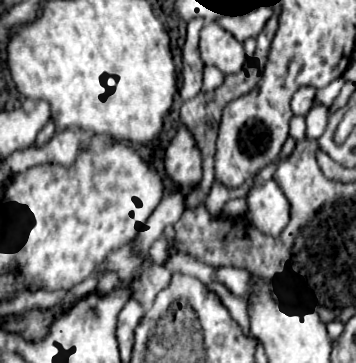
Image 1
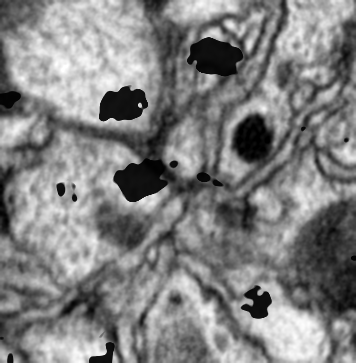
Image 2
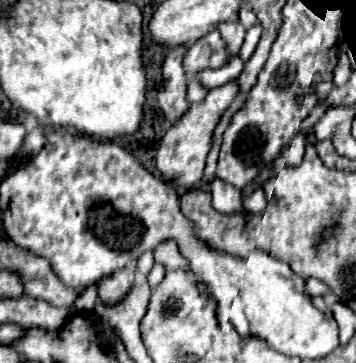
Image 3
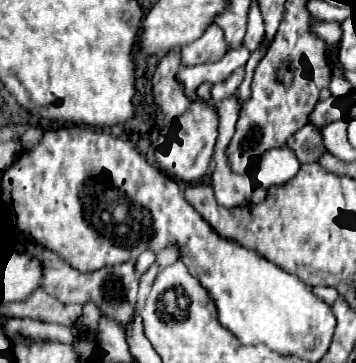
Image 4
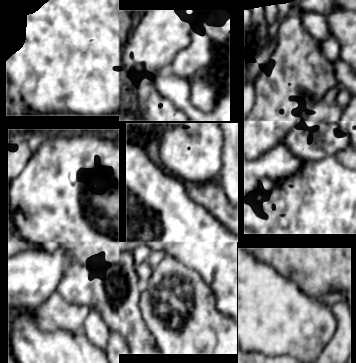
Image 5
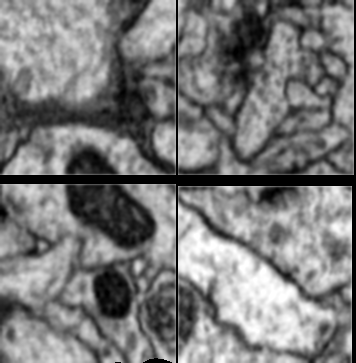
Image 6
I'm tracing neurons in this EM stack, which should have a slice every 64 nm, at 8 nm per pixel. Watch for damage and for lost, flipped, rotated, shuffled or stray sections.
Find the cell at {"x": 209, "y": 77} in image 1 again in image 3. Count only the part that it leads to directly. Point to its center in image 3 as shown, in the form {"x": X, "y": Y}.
{"x": 195, "y": 92}

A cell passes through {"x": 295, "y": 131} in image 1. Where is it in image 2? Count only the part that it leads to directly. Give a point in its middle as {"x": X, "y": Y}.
{"x": 323, "y": 98}

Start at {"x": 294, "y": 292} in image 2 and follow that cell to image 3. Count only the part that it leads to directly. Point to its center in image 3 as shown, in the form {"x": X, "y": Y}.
{"x": 315, "y": 288}

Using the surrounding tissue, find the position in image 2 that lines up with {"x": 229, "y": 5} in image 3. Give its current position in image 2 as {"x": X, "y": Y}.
{"x": 232, "y": 0}

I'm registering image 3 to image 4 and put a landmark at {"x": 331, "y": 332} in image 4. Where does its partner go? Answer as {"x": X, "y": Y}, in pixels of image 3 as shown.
{"x": 334, "y": 326}

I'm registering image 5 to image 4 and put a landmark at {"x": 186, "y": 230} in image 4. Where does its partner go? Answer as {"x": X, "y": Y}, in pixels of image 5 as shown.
{"x": 193, "y": 232}

